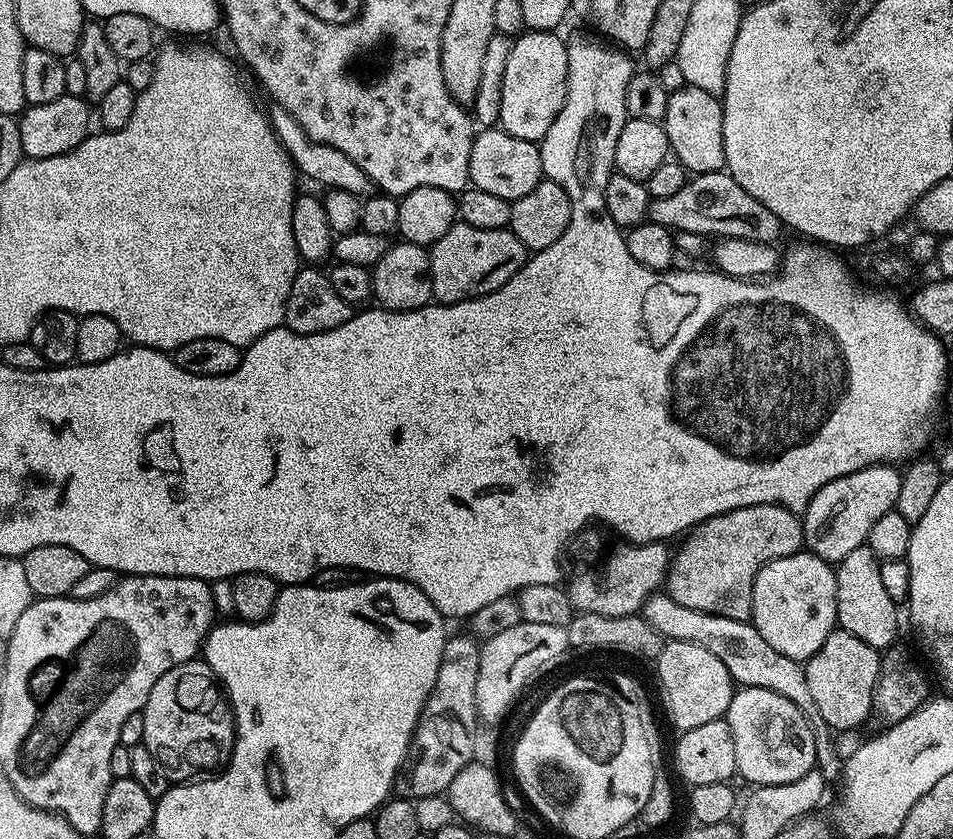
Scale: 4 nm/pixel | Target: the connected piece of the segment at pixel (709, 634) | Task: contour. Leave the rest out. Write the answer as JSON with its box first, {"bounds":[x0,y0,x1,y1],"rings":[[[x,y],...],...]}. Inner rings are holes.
{"bounds":[642,590,842,782],"rings":[[[661,590],[651,596],[644,603],[642,615],[645,622],[665,641],[677,640],[690,642],[694,646],[702,646],[702,650],[710,650],[726,666],[733,681],[740,688],[769,688],[774,694],[782,694],[798,710],[802,710],[804,719],[808,721],[808,729],[814,734],[814,750],[816,751],[816,768],[820,770],[828,782],[839,781],[842,776],[842,752],[836,749],[832,741],[833,729],[829,728],[826,718],[818,710],[814,698],[810,694],[804,664],[794,658],[786,658],[786,654],[778,654],[762,634],[746,620],[726,618],[722,614],[706,614],[702,610],[690,610],[690,606],[678,606],[674,598],[670,598],[667,591]]]}

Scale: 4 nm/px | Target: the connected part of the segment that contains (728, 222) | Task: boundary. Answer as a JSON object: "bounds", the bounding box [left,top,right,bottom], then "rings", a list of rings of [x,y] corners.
{"bounds":[647,170,782,245],"rings":[[[727,170],[701,172],[693,175],[682,190],[670,194],[670,198],[652,200],[647,219],[658,226],[675,231],[690,231],[707,238],[744,238],[750,242],[775,245],[782,233],[780,220],[754,194],[746,194],[742,186]]]}

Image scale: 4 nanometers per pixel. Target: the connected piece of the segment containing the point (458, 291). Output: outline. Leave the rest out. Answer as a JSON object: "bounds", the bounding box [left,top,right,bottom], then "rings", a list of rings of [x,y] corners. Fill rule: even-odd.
{"bounds":[428,222,530,304],"rings":[[[458,222],[436,244],[431,245],[428,261],[432,275],[432,295],[441,304],[457,304],[459,300],[472,300],[498,290],[514,274],[518,274],[530,253],[511,228],[478,230]]]}

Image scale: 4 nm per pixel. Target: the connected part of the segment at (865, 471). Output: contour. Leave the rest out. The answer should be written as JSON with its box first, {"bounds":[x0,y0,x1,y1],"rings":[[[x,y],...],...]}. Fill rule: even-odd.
{"bounds":[803,464,902,565],"rings":[[[872,464],[826,482],[803,509],[804,548],[830,565],[839,564],[850,550],[865,547],[874,522],[895,509],[898,490],[902,490],[902,472],[892,464]]]}

